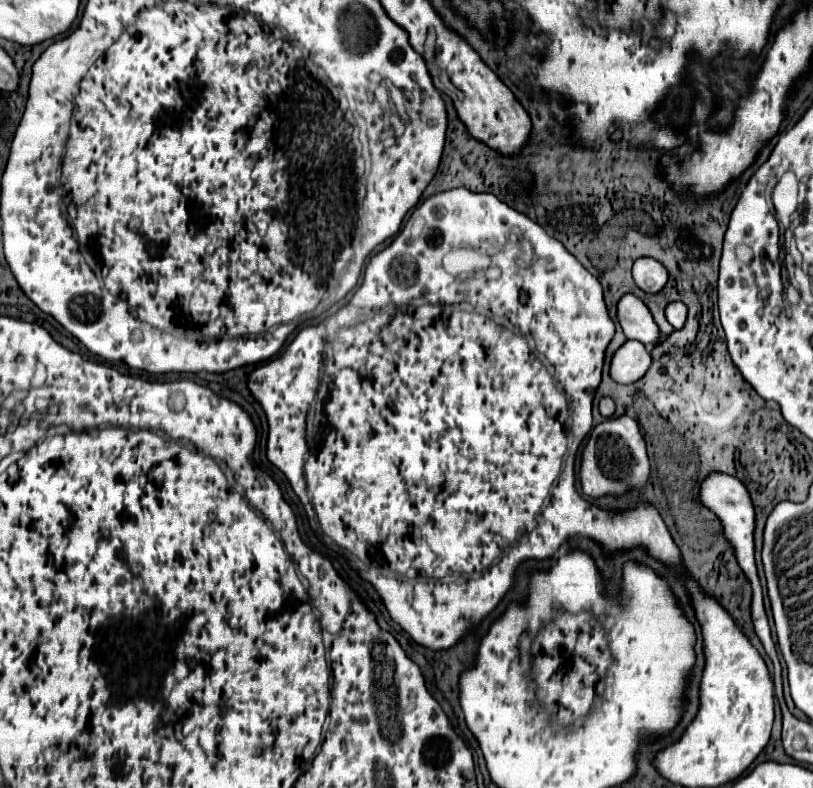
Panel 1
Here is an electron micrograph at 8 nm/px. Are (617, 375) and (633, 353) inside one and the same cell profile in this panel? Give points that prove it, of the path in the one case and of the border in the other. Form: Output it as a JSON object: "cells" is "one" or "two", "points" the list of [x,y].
{"cells":"one","points":[[620,363]]}

